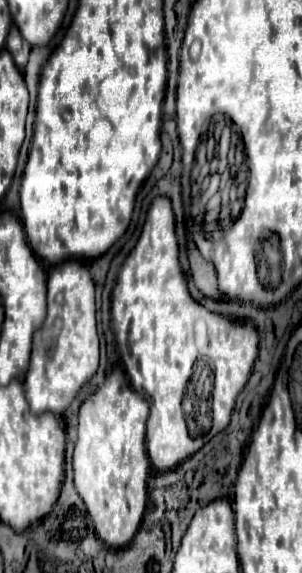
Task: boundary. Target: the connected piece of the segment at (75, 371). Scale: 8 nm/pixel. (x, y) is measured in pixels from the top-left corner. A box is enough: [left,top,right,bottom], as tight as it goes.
[24,260,100,416]

